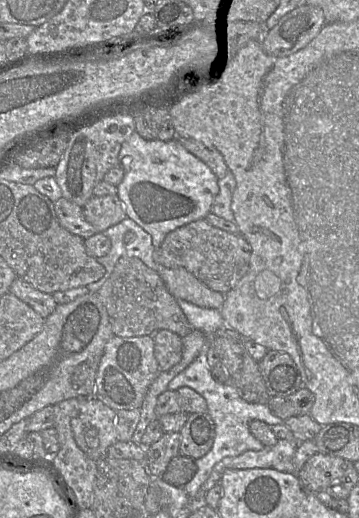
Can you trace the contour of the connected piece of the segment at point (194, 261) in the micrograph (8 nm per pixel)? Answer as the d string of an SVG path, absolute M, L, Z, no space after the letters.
M200 219L191 223L188 223L184 226L181 226L174 231L169 232L166 237L164 238L161 246L156 250L154 248L154 261L158 263L160 266L163 266L165 268L178 268L183 267L190 273L192 273L196 278L198 278L200 281L205 283L209 288L211 288L214 291L226 294L229 292L235 285L240 281L240 279L247 273L250 265L250 259L251 259L251 247L248 244L248 242L238 233L238 234L232 234L227 231L224 231L222 229L213 227L208 222L206 222L205 219Z

